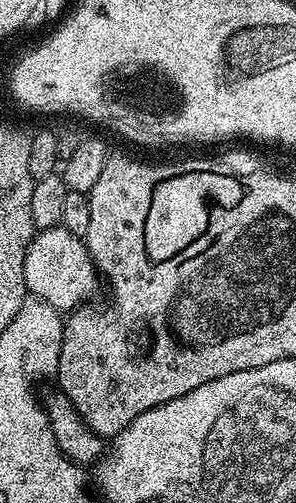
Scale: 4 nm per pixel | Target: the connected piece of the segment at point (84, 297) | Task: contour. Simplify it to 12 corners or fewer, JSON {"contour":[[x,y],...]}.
{"contour":[[39,230],[26,289],[54,310],[89,303],[100,275],[83,239]]}

